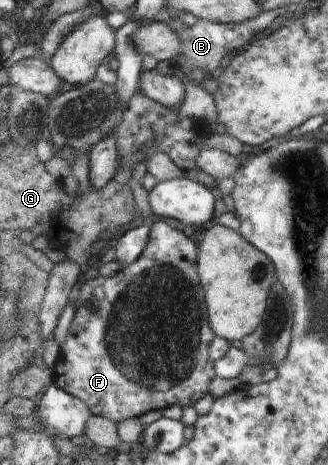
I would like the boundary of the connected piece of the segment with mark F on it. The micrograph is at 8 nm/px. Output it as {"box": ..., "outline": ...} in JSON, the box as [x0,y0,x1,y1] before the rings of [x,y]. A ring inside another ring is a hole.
{"box":[52,220,216,422],"outline":[[[164,220],[155,221],[150,228],[147,246],[133,264],[111,276],[85,280],[79,290],[75,318],[65,342],[60,344],[52,370],[52,381],[58,389],[85,402],[92,414],[116,422],[174,404],[182,408],[193,406],[210,394],[211,380],[216,376],[208,351],[214,334],[197,270],[198,245]],[[93,300],[99,302],[95,310],[89,308]]]}

